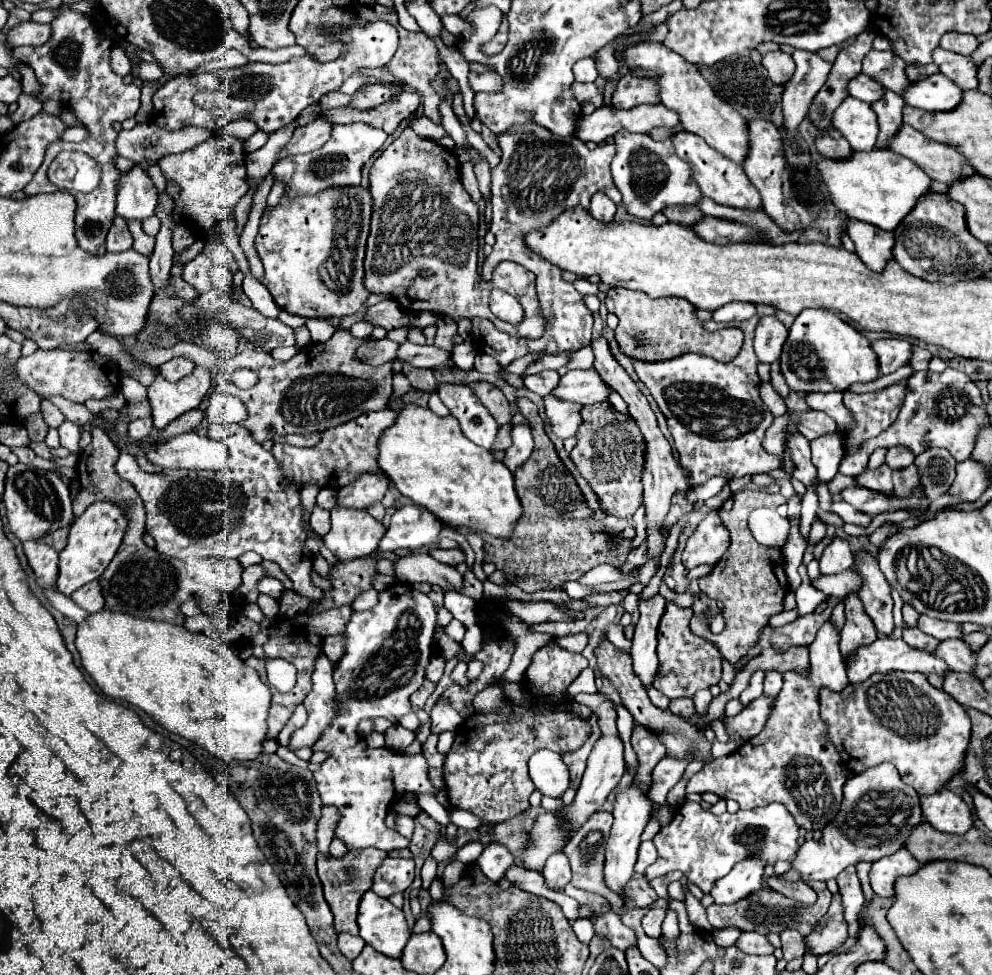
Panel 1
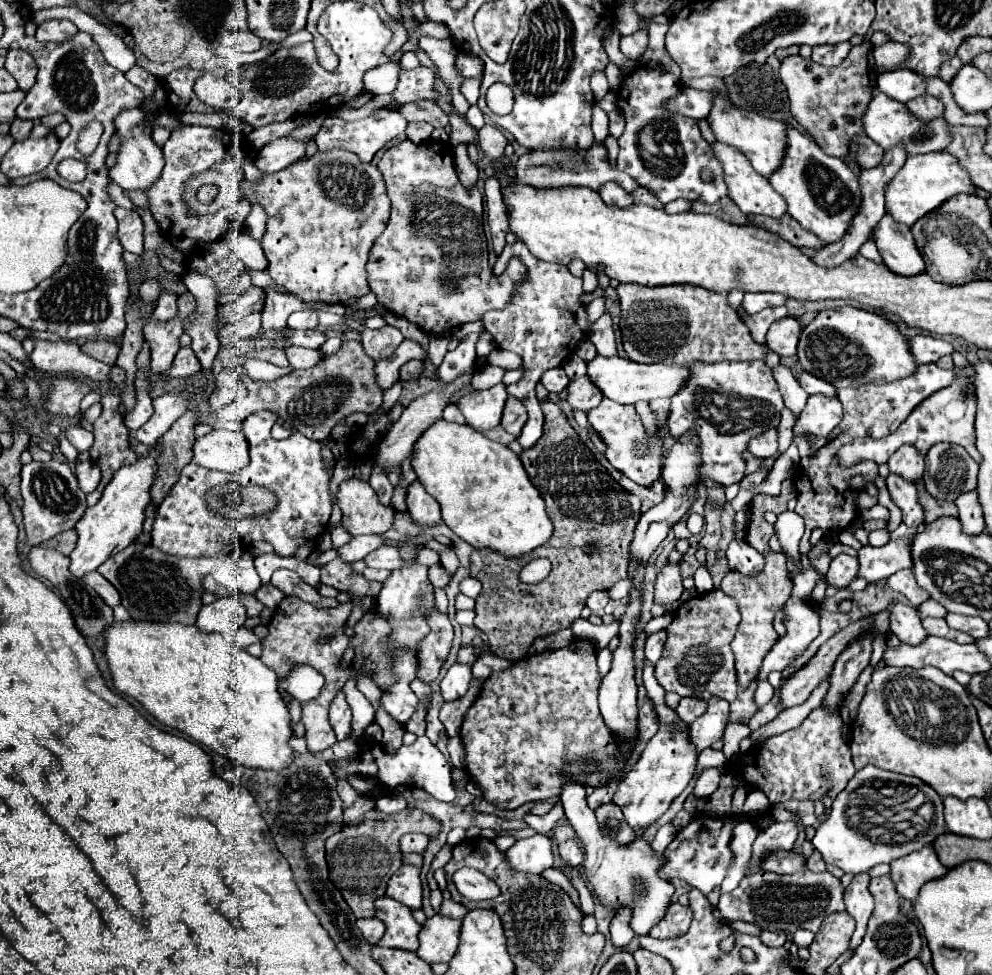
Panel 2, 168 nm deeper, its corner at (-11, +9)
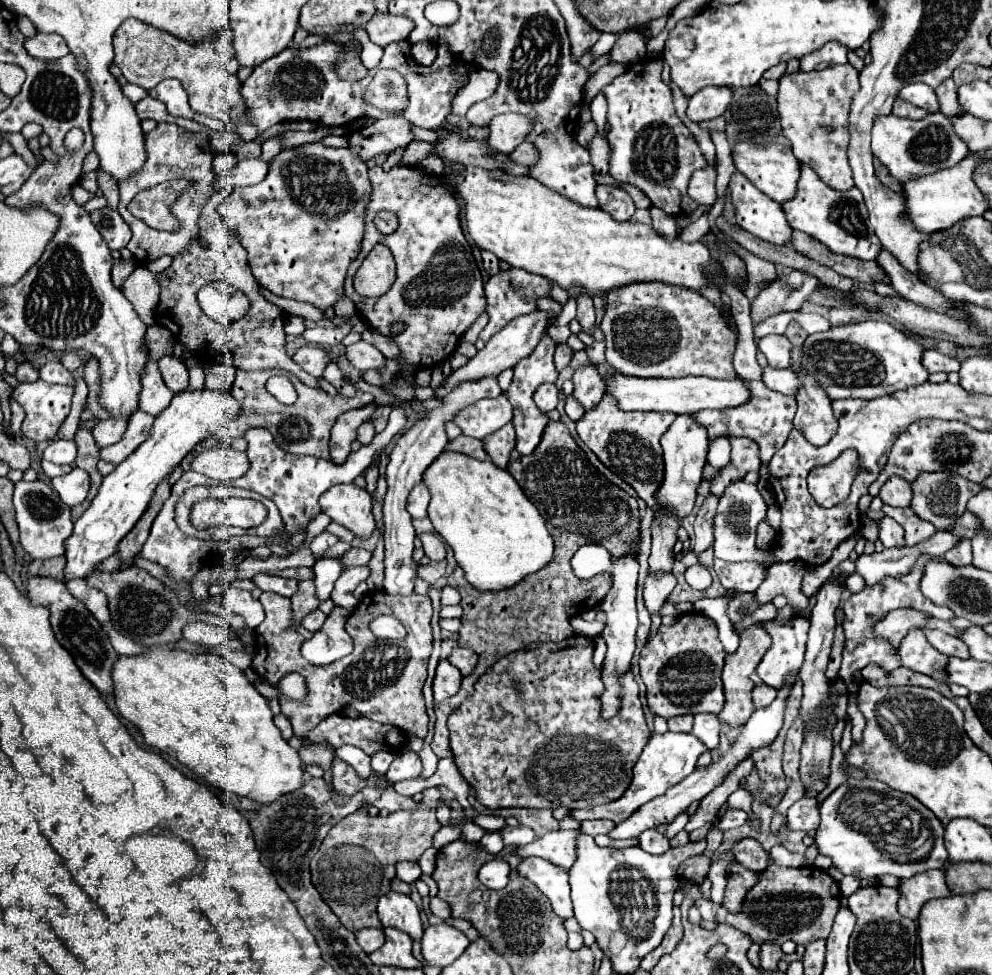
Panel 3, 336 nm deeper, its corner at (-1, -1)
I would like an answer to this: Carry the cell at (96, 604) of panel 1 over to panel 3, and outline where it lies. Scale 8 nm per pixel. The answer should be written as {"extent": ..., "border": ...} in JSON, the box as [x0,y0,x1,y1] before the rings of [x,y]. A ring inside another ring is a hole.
{"extent":[65,578,109,624],"border":[[[77,578],[77,580],[71,580],[71,582],[65,582],[67,590],[79,600],[85,604],[85,608],[97,618],[97,622],[105,624],[109,622],[109,610],[107,610],[107,598],[101,590],[95,590],[95,588],[89,588],[85,584],[83,578]]]}

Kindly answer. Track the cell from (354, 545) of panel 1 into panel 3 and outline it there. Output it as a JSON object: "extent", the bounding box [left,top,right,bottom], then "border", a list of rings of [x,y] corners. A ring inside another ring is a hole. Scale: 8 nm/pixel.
{"extent":[319,484,375,538],"border":[[[337,484],[331,486],[319,498],[319,506],[333,522],[349,528],[359,538],[369,538],[375,530],[375,520],[371,514],[371,496],[367,490],[355,484]]]}

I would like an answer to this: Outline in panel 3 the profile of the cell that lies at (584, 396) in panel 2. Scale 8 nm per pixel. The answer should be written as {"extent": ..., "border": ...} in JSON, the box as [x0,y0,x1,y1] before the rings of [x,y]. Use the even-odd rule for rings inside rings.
{"extent":[573,364,605,410],"border":[[[589,364],[589,366],[577,368],[573,374],[573,382],[575,382],[573,396],[583,404],[585,410],[593,410],[605,394],[603,378],[599,376],[597,366]]]}

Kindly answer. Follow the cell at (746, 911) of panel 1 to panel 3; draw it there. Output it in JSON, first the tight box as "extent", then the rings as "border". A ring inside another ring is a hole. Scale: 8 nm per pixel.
{"extent":[717,864,841,944],"border":[[[771,864],[761,874],[761,882],[753,886],[745,898],[743,910],[731,914],[719,908],[717,922],[731,924],[741,932],[749,934],[755,944],[783,944],[793,940],[795,944],[809,944],[817,938],[827,938],[833,926],[833,918],[839,910],[841,890],[839,884],[823,870],[815,866],[785,868]]]}

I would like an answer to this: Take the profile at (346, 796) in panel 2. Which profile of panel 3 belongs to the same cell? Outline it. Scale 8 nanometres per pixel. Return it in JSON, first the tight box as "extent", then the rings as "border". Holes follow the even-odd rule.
{"extent":[299,744,335,784],"border":[[[303,744],[299,748],[299,756],[305,760],[305,764],[319,764],[325,770],[325,780],[331,784],[331,760],[335,758],[335,750],[323,744]]]}

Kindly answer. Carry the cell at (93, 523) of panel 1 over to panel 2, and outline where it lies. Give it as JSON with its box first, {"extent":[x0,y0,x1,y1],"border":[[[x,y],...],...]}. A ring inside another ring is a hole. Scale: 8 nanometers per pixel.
{"extent":[69,446,157,578],"border":[[[157,446],[147,456],[141,456],[135,464],[123,466],[111,482],[105,486],[99,502],[83,514],[83,518],[77,522],[75,530],[79,534],[75,550],[69,554],[71,558],[71,574],[75,578],[83,578],[87,572],[97,570],[107,558],[127,548],[139,534],[145,520],[145,506],[149,504],[149,488],[155,480],[155,456]]]}

